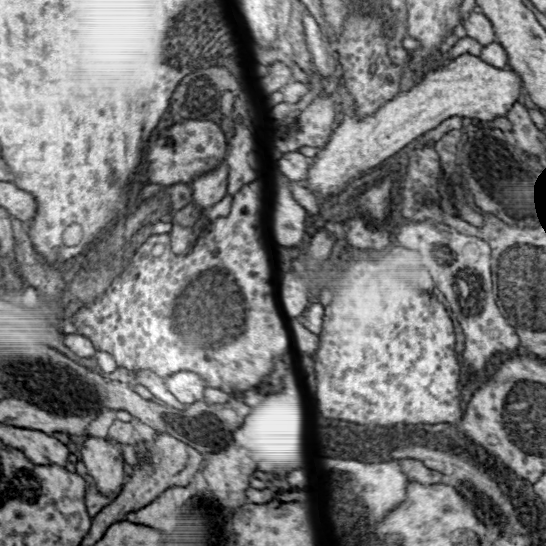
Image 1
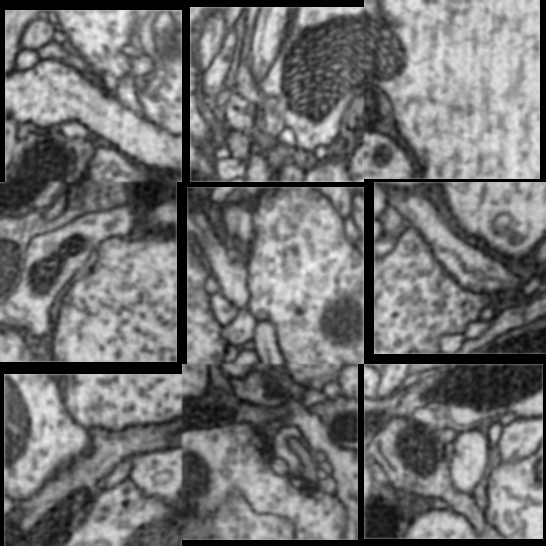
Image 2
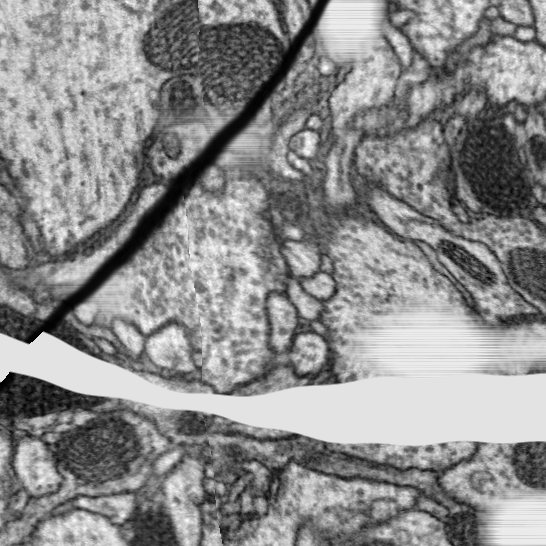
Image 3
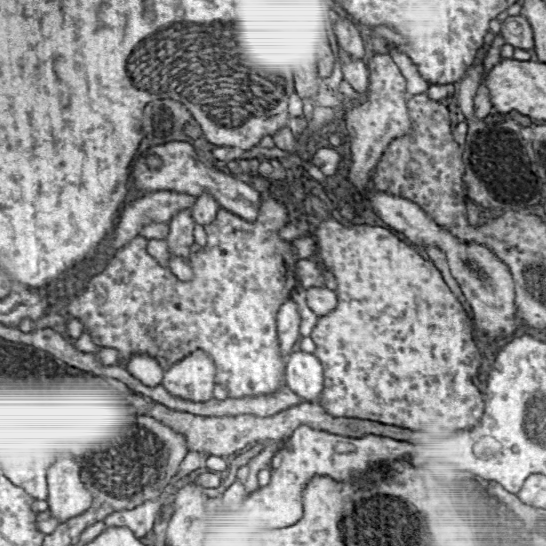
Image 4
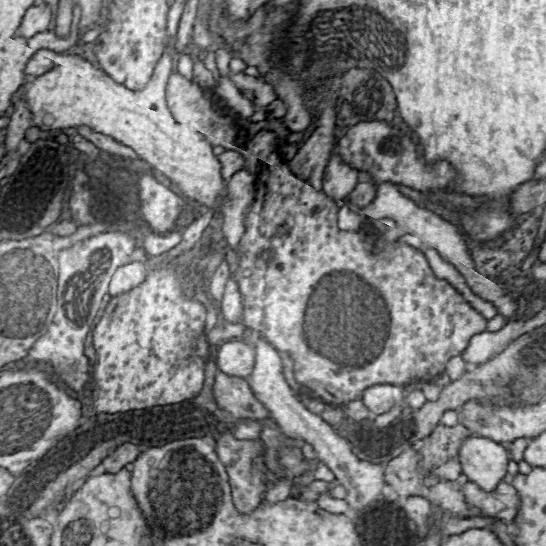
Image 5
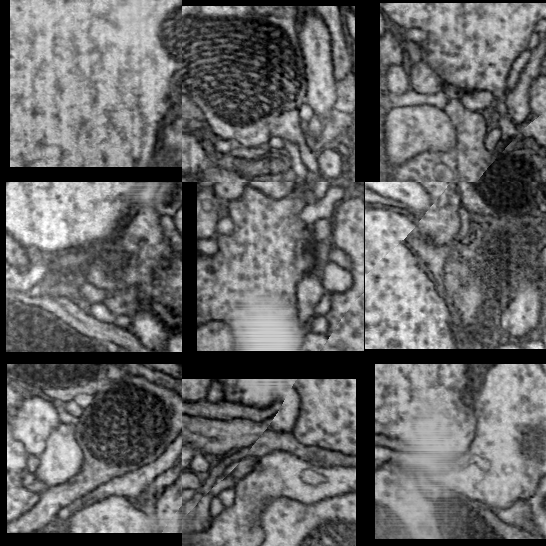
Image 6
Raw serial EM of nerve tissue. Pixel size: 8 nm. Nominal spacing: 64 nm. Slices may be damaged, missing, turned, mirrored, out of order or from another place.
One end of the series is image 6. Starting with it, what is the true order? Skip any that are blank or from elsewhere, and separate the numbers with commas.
6, 4, 3, 2, 1, 5

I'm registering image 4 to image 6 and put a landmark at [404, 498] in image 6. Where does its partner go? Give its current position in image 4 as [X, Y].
[418, 486]

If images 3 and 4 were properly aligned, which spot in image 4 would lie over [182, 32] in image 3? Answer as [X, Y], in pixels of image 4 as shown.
[167, 54]

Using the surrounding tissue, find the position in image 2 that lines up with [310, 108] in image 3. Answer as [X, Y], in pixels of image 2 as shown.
[228, 138]

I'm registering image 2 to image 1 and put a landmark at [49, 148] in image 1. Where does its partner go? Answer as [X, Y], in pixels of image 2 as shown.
[515, 146]

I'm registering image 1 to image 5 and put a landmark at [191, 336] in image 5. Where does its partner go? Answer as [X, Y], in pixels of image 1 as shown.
[339, 346]

